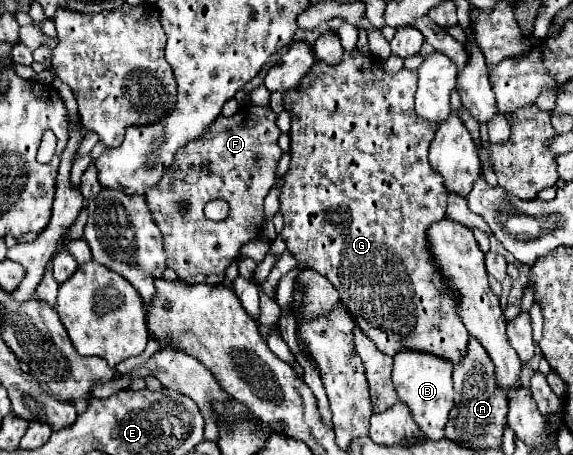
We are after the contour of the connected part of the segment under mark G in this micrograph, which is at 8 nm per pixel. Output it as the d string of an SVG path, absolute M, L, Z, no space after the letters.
M360 49L344 51L342 61L338 65L328 65L320 61L314 55L314 67L304 75L302 83L298 83L296 89L284 93L284 109L292 115L292 129L290 129L290 169L284 175L284 185L280 187L280 213L284 217L284 229L282 237L286 239L288 251L298 259L298 263L304 263L318 271L320 275L326 275L334 287L338 287L340 299L354 315L358 327L362 327L362 333L370 337L376 347L386 355L396 355L398 351L412 349L412 351L426 351L444 359L450 359L452 363L458 363L460 357L466 353L468 345L468 331L454 309L454 299L446 291L446 283L438 269L434 267L434 261L430 257L430 249L426 245L426 231L438 218L444 218L446 213L446 187L442 175L438 175L428 161L428 147L434 139L434 131L438 131L438 123L430 123L426 119L420 119L414 115L414 93L416 93L416 73L402 69L396 75L384 73L380 59L374 55L364 55Z

